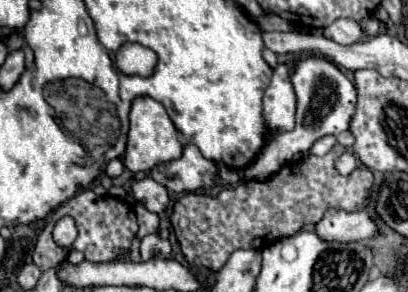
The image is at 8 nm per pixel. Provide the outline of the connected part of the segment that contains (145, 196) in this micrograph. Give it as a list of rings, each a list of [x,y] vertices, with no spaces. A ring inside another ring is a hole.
[[[152,178],[138,180],[132,188],[132,194],[138,202],[142,202],[150,212],[156,212],[156,214],[162,214],[170,204],[168,190],[162,184],[154,182]]]

